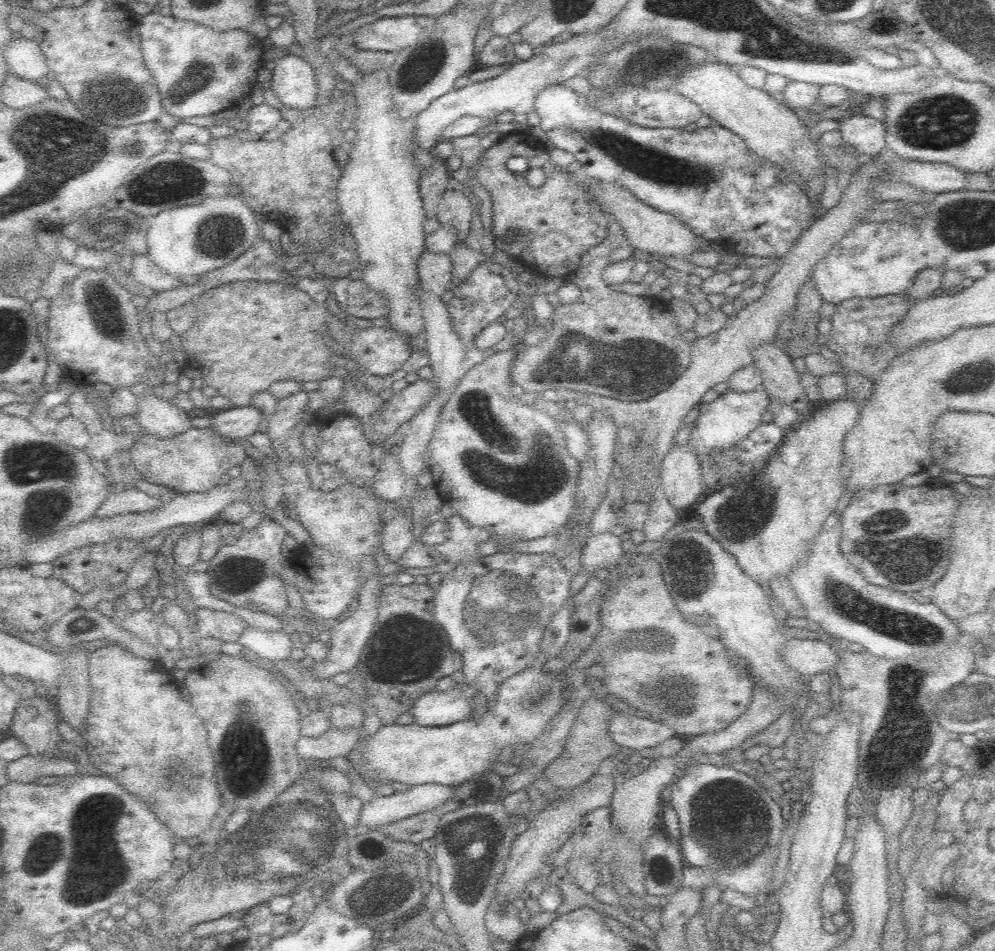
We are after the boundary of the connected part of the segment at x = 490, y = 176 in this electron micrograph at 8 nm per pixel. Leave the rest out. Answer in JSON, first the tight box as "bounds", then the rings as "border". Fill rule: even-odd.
{"bounds":[476,128,613,277],"border":[[[522,128],[510,134],[505,134],[497,144],[484,151],[480,156],[476,182],[479,189],[490,193],[493,201],[494,226],[493,243],[496,250],[506,252],[510,259],[516,260],[521,269],[548,277],[570,277],[578,268],[580,259],[591,248],[598,246],[606,238],[608,226],[613,217],[600,209],[594,201],[589,184],[580,175],[574,175],[558,168],[548,156],[547,152],[535,144],[528,129]],[[524,157],[528,161],[525,172],[510,172],[506,163],[510,158]],[[531,169],[542,169],[546,182],[538,188],[528,185],[527,175]]]}

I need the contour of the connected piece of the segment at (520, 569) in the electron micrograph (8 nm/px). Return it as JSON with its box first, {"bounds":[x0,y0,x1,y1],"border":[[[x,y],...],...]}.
{"bounds":[434,552,571,704],"border":[[[495,552],[474,562],[462,562],[443,579],[434,595],[434,615],[453,650],[463,658],[465,681],[478,686],[489,704],[496,701],[504,680],[527,670],[540,654],[540,642],[552,616],[566,602],[571,577],[554,553]]]}

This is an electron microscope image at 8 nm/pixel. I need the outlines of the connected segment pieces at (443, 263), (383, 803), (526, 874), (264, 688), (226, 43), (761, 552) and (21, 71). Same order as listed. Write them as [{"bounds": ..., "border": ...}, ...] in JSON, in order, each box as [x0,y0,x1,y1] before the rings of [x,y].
[{"bounds":[417,248,451,298],"border":[[[424,248],[417,260],[419,283],[439,298],[451,287],[451,258],[448,253],[432,253]]]},{"bounds":[358,783,453,829],"border":[[[433,783],[420,784],[418,786],[412,786],[406,792],[396,792],[390,795],[374,795],[372,800],[365,802],[362,805],[358,822],[362,826],[367,826],[369,829],[380,829],[382,826],[388,826],[392,822],[398,822],[398,820],[404,820],[413,814],[420,814],[427,810],[432,810],[434,806],[440,806],[450,798],[453,787],[436,785]]]},{"bounds":[496,774,615,900],"border":[[[594,774],[586,783],[573,787],[561,793],[560,798],[548,802],[542,812],[538,813],[529,822],[528,830],[517,835],[512,845],[506,868],[498,882],[496,891],[500,897],[508,896],[515,900],[526,890],[527,882],[538,880],[540,870],[547,864],[547,856],[558,850],[568,837],[580,826],[582,818],[605,806],[609,806],[614,796],[615,780],[610,776]]]},{"bounds":[186,653,303,813],"border":[[[240,653],[236,655],[222,654],[218,660],[209,661],[188,672],[186,688],[192,694],[192,706],[202,716],[204,726],[208,730],[208,742],[216,758],[216,778],[225,804],[251,812],[261,813],[275,802],[275,798],[289,786],[298,782],[303,771],[300,756],[295,749],[296,740],[300,736],[300,712],[294,704],[294,692],[288,692],[288,686],[282,686],[272,672],[256,666],[254,662],[246,662]]]},{"bounds":[139,12,265,118],"border":[[[150,12],[139,20],[141,51],[144,62],[152,76],[156,79],[159,95],[166,112],[178,118],[192,118],[192,116],[212,116],[216,112],[230,112],[243,105],[244,96],[256,87],[257,72],[260,58],[265,51],[262,39],[252,32],[244,30],[226,30],[220,32],[212,30],[197,22],[184,21],[170,16],[162,16],[157,12]]]},{"bounds":[696,395,860,587],"border":[[[842,395],[833,401],[820,403],[808,412],[795,427],[784,431],[783,441],[771,452],[771,457],[759,469],[738,478],[735,487],[725,487],[701,499],[696,505],[696,517],[701,518],[705,530],[722,543],[724,549],[738,558],[744,573],[766,587],[770,576],[786,575],[792,565],[807,553],[813,538],[836,504],[848,482],[848,461],[844,442],[860,416],[860,402],[856,397]]]},{"bounds":[3,38,50,82],"border":[[[18,38],[12,40],[3,50],[8,69],[16,72],[18,77],[26,80],[42,82],[44,74],[50,72],[45,63],[45,56],[38,42],[33,38]]]}]

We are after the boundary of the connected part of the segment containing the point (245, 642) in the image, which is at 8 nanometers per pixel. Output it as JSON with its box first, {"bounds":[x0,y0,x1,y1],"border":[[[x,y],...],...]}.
{"bounds":[238,626,295,662],"border":[[[246,626],[238,642],[242,648],[250,648],[262,658],[274,662],[290,657],[290,646],[295,646],[291,636],[282,630],[262,630],[254,626]]]}

